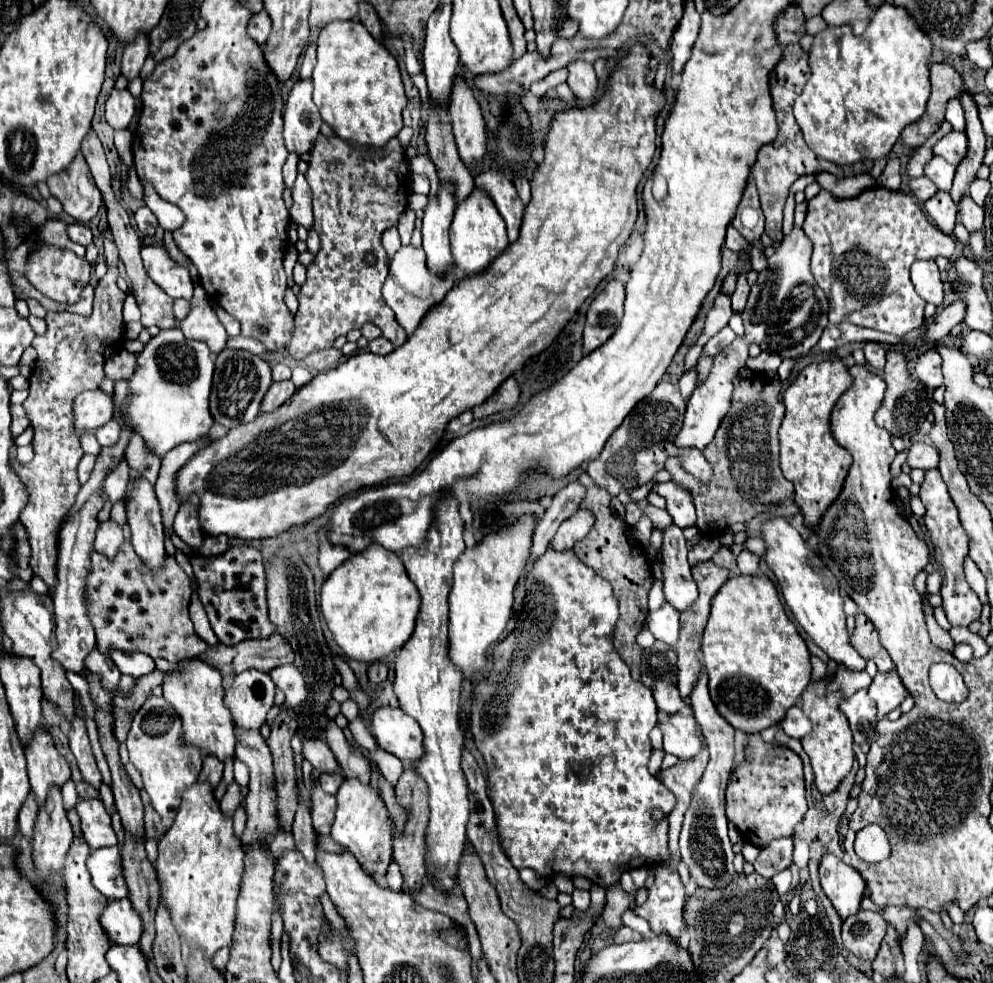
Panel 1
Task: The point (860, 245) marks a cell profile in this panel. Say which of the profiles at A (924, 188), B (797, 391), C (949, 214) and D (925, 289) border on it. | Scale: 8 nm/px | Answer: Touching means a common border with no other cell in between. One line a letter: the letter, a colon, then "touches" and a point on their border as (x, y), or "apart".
A: touches (915, 197)
B: apart
C: touches (934, 223)
D: touches (912, 281)

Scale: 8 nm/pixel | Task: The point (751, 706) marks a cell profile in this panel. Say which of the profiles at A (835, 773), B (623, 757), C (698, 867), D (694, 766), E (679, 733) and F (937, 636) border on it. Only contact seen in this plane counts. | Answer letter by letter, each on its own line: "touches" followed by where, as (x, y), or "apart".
A: touches (802, 693)
B: apart
C: touches (724, 717)
D: apart
E: apart
F: apart

